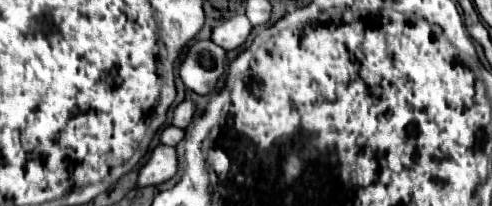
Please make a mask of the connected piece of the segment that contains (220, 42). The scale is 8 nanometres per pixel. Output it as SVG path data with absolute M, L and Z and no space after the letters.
M233 16L213 30L211 40L223 50L235 50L247 40L249 32L251 32L251 22L245 16Z

